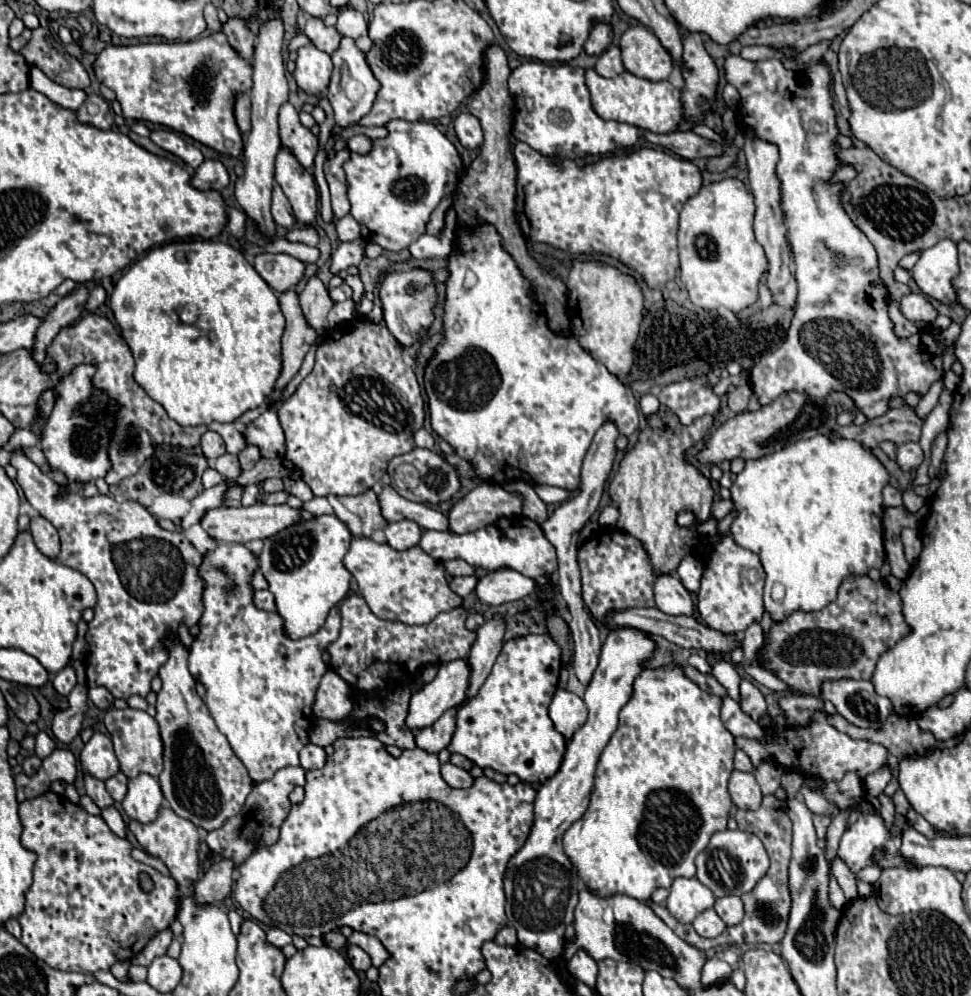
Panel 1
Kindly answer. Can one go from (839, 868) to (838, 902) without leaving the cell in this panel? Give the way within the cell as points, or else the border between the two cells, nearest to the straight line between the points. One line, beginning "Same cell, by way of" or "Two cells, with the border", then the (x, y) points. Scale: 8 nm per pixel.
Two cells, with the border (831, 870), (848, 901)

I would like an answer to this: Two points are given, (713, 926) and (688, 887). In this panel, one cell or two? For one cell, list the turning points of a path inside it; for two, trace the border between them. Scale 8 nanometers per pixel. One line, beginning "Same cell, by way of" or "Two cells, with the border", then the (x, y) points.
Two cells, with the border (692, 925), (693, 920), (699, 914), (701, 914), (701, 912), (714, 908)

